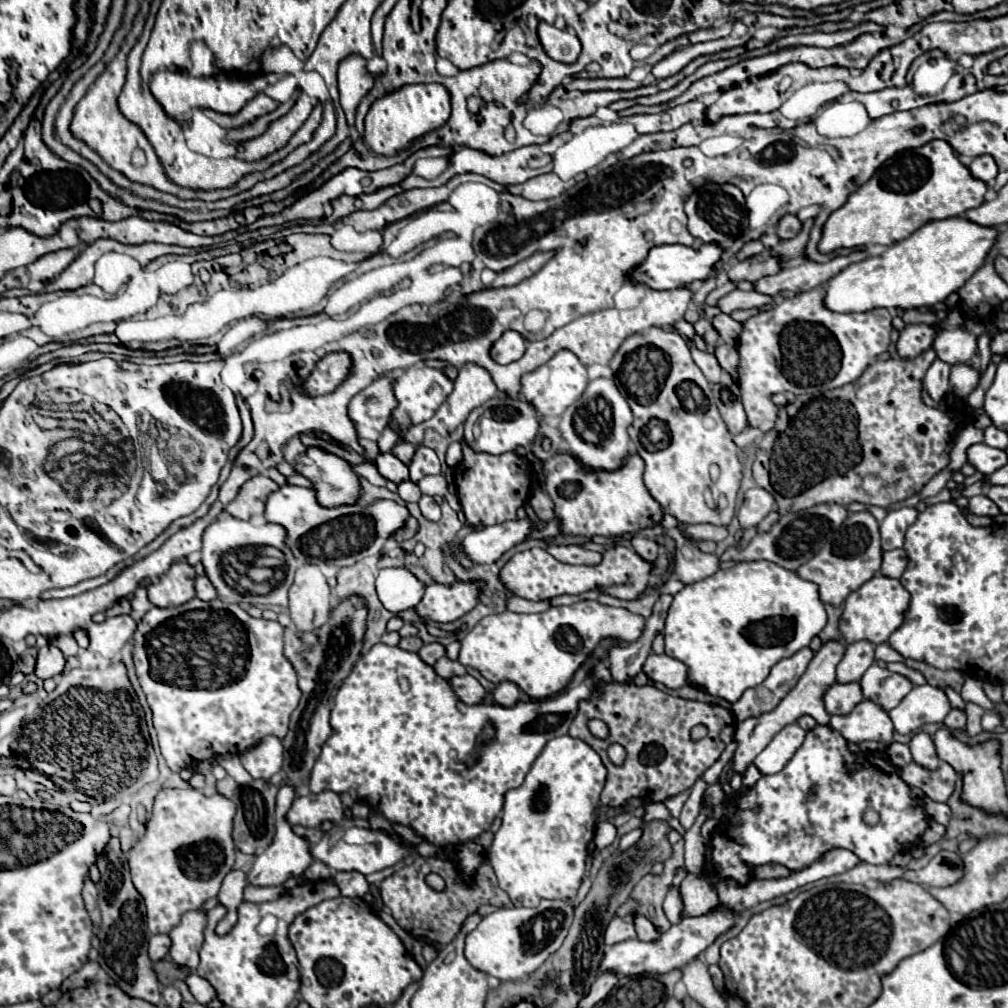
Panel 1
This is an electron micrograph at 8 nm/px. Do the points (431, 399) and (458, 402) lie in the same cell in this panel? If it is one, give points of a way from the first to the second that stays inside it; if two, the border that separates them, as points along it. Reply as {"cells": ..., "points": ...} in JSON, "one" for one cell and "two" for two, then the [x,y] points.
{"cells":"two","points":[[401,432],[411,426],[431,419],[437,412],[437,409],[445,402],[445,399],[453,392],[454,380]]}

